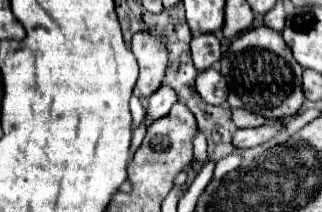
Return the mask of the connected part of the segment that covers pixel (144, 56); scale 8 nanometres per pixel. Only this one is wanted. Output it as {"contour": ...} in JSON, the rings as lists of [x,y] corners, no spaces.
{"contour":[[[136,33],[130,43],[130,51],[134,53],[140,75],[134,85],[134,95],[138,99],[150,97],[162,85],[166,63],[168,63],[168,49],[164,37],[152,37],[150,33]]]}

